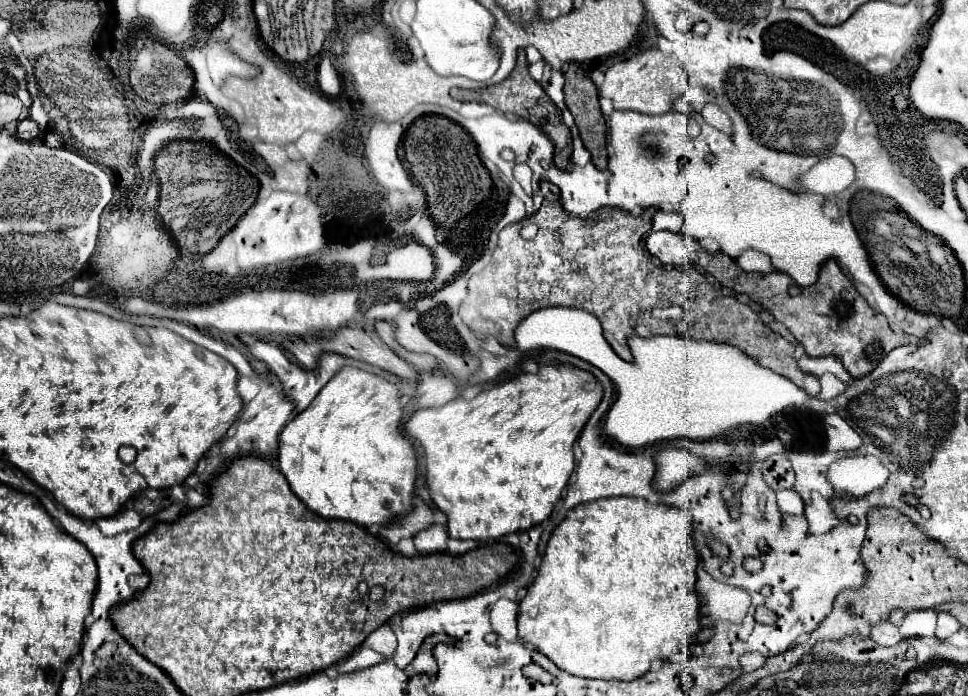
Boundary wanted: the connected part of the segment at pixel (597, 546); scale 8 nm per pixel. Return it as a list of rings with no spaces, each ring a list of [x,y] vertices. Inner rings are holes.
[[[603,498],[593,500],[589,504],[579,504],[567,512],[565,520],[555,526],[551,538],[547,542],[539,572],[535,580],[527,586],[525,598],[519,602],[519,640],[531,644],[541,654],[549,656],[561,670],[581,676],[581,678],[601,678],[601,680],[635,680],[641,674],[649,672],[653,660],[667,660],[675,652],[689,652],[695,642],[695,634],[699,632],[699,602],[695,592],[695,568],[697,568],[697,552],[691,538],[691,514],[681,508],[669,508],[659,504],[649,504],[639,498]]]

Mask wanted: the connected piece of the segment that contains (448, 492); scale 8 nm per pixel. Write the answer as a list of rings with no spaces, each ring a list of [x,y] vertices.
[[[571,364],[541,365],[537,373],[522,373],[517,378],[505,382],[505,384],[495,384],[495,386],[491,386],[487,390],[481,390],[471,400],[465,400],[465,398],[459,396],[459,398],[447,402],[445,406],[413,412],[409,416],[409,420],[403,424],[403,430],[411,440],[421,444],[421,448],[425,452],[427,488],[429,488],[431,500],[437,504],[437,508],[447,514],[447,534],[449,534],[449,538],[493,540],[493,538],[499,538],[499,536],[505,536],[505,534],[511,534],[511,532],[523,532],[523,530],[529,530],[535,524],[541,524],[551,514],[551,510],[557,504],[557,500],[561,498],[561,490],[565,488],[565,484],[567,484],[567,480],[569,480],[569,476],[571,476],[571,472],[575,468],[573,442],[581,434],[581,430],[587,424],[587,420],[593,414],[593,410],[599,406],[601,396],[603,396],[603,388],[601,388],[601,384],[597,382],[597,378],[591,372],[581,370],[577,366],[571,366]]]

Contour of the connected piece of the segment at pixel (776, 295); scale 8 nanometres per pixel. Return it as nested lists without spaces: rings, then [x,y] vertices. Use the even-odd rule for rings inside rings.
[[[669,230],[651,232],[645,240],[645,246],[651,256],[657,256],[663,264],[687,264],[695,262],[705,272],[709,272],[723,288],[729,288],[737,294],[747,294],[753,302],[761,304],[777,322],[781,322],[795,338],[803,344],[809,356],[837,356],[845,370],[853,378],[861,378],[869,374],[893,348],[903,344],[923,344],[921,338],[915,336],[899,336],[895,334],[887,318],[873,308],[857,294],[853,282],[841,272],[835,260],[827,260],[815,284],[801,288],[797,286],[787,274],[771,272],[771,274],[757,274],[757,272],[743,272],[739,264],[723,252],[709,254],[705,252],[691,236],[675,234]]]

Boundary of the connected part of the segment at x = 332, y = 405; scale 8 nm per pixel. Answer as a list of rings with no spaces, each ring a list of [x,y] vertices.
[[[343,368],[325,384],[325,388],[315,396],[315,400],[283,428],[283,432],[279,436],[279,470],[287,478],[291,490],[301,498],[301,502],[307,508],[311,508],[315,514],[319,514],[327,520],[349,520],[349,522],[361,524],[363,528],[369,528],[373,524],[385,524],[395,516],[403,516],[411,510],[411,496],[413,496],[413,486],[415,486],[417,460],[415,460],[413,444],[407,440],[407,436],[401,430],[401,414],[403,414],[403,408],[399,404],[399,390],[393,382],[389,382],[381,376],[369,374],[365,370],[359,370],[359,368]]]

